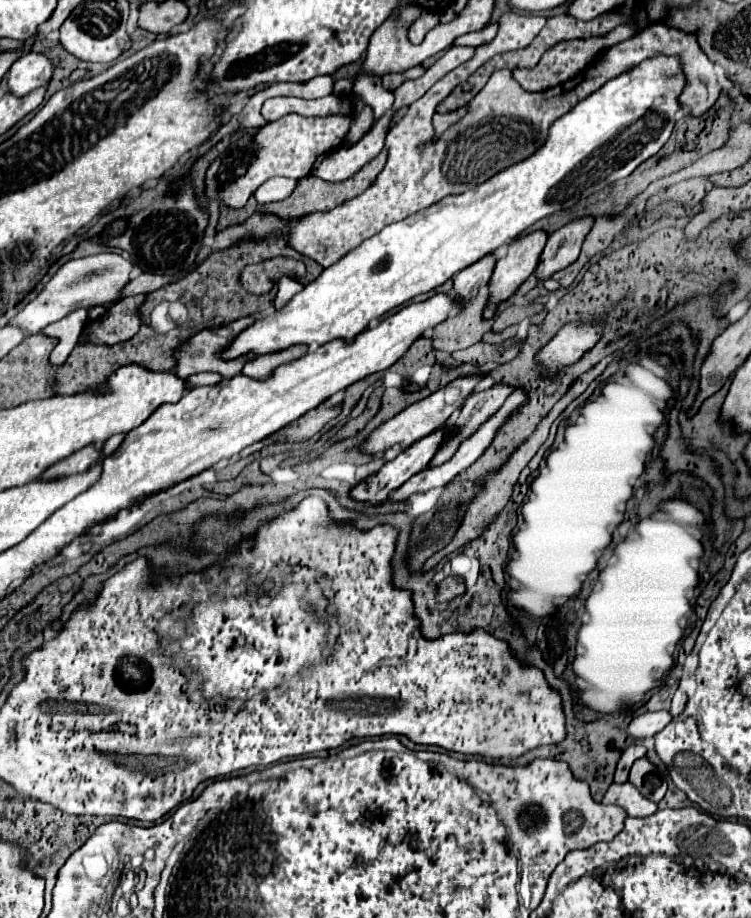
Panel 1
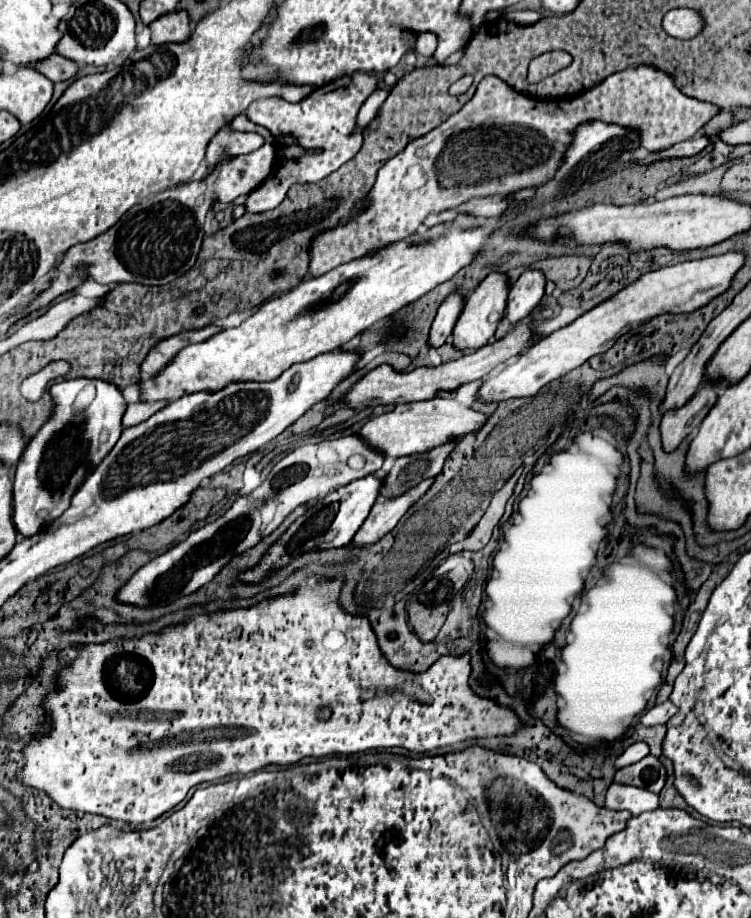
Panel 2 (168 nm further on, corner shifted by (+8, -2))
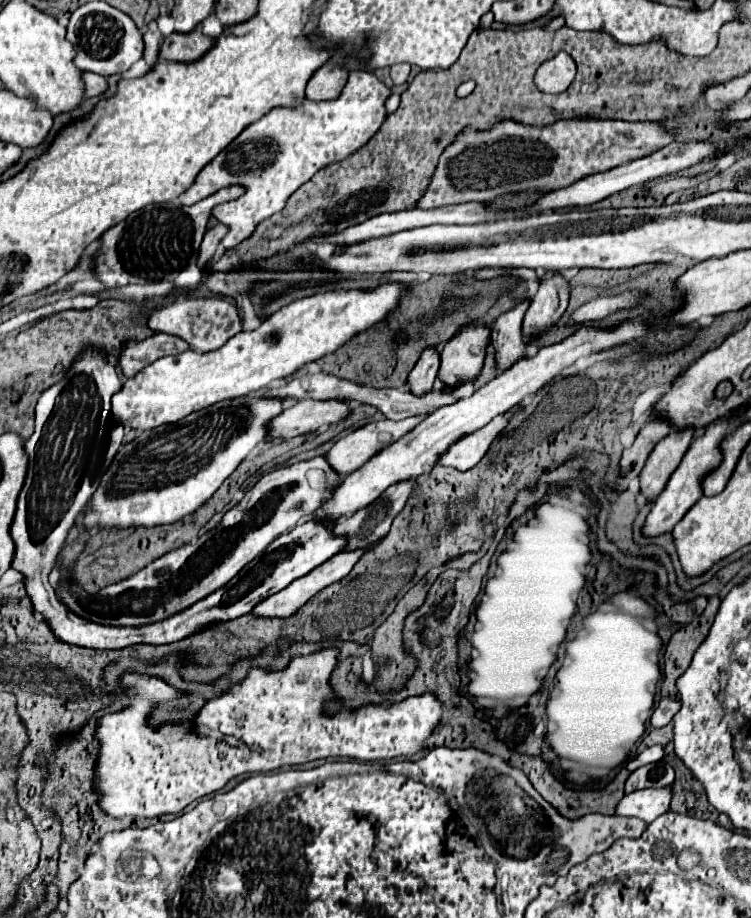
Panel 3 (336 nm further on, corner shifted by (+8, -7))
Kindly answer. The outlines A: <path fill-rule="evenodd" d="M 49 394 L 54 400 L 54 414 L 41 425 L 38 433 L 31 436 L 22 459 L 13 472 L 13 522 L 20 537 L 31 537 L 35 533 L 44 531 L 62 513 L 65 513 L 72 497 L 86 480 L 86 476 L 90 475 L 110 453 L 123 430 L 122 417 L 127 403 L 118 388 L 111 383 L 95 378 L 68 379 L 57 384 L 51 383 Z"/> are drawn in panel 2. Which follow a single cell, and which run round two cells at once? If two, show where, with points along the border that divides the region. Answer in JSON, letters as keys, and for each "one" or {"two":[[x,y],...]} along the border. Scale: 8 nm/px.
{"A":"one"}

